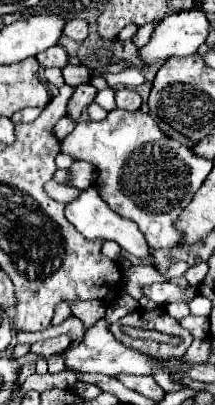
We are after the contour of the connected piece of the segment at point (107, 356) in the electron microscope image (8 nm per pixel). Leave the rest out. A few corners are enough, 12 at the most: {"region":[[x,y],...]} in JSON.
{"region":[[104,318],[78,348],[66,370],[116,376],[150,374],[150,356],[118,342]]}

